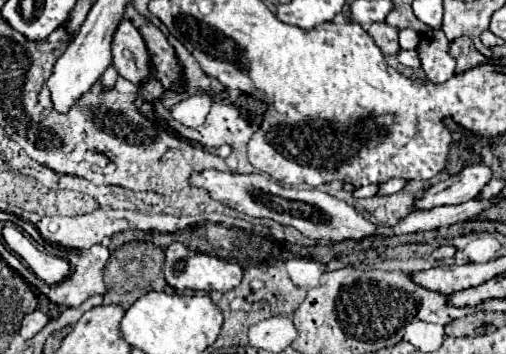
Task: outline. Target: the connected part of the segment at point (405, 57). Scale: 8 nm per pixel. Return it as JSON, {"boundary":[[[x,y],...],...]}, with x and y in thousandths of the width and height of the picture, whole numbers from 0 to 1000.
{"boundary":[[[794,141],[783,153],[787,175],[798,181],[798,186],[810,186],[810,192],[830,192],[830,169],[822,169],[822,147],[818,141]]]}

